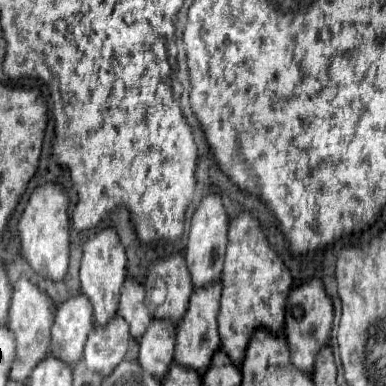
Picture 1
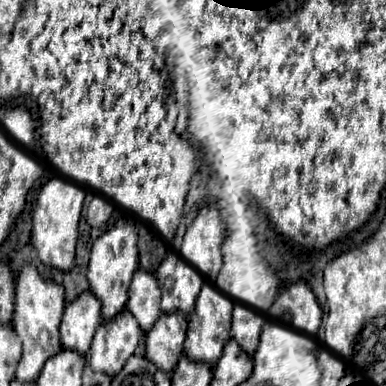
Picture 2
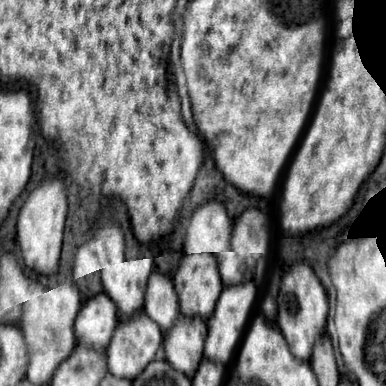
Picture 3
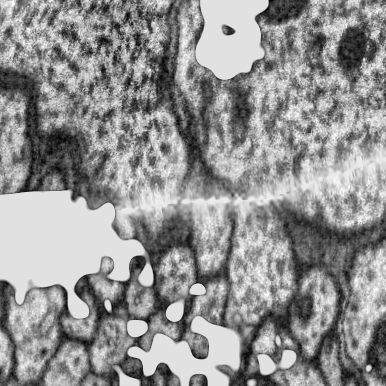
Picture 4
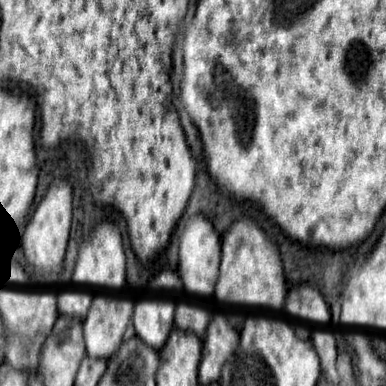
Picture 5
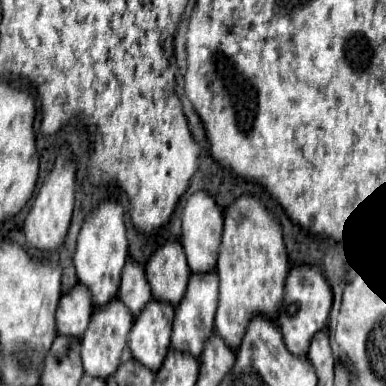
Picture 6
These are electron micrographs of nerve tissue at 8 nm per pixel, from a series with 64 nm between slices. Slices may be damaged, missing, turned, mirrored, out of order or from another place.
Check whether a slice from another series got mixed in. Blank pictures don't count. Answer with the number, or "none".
none

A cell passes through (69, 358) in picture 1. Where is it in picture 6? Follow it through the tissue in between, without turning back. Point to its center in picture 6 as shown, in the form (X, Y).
(74, 312)

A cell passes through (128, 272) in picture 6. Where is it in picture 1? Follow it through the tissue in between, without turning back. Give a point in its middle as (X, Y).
(134, 297)

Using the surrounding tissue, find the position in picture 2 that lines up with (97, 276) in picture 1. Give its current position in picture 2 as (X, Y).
(106, 273)

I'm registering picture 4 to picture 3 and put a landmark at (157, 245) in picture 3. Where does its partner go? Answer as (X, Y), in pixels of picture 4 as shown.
(167, 238)

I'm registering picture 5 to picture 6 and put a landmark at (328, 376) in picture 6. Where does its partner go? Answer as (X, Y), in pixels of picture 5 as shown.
(330, 356)

